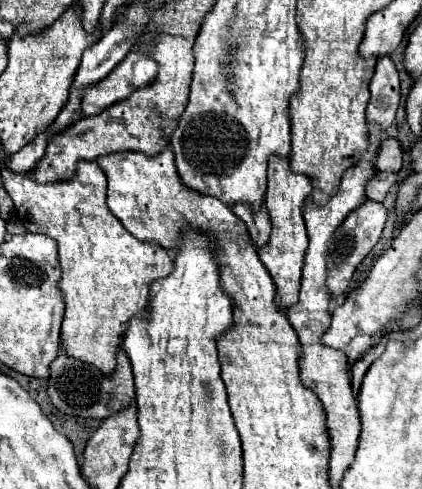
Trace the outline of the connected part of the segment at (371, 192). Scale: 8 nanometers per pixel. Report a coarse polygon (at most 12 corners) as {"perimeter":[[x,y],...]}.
{"perimeter":[[376,173],[366,183],[370,201],[384,201],[396,173]]}

